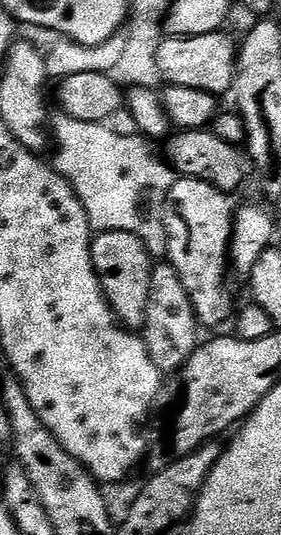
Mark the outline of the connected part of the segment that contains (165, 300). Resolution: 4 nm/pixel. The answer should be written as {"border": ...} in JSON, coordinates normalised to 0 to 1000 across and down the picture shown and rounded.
{"border":[[[573,486],[537,508],[537,548],[523,551],[523,598],[509,611],[516,649],[537,665],[537,680],[580,703],[641,701],[644,690],[680,673],[708,645],[701,585],[665,553],[665,538],[598,486]]]}

